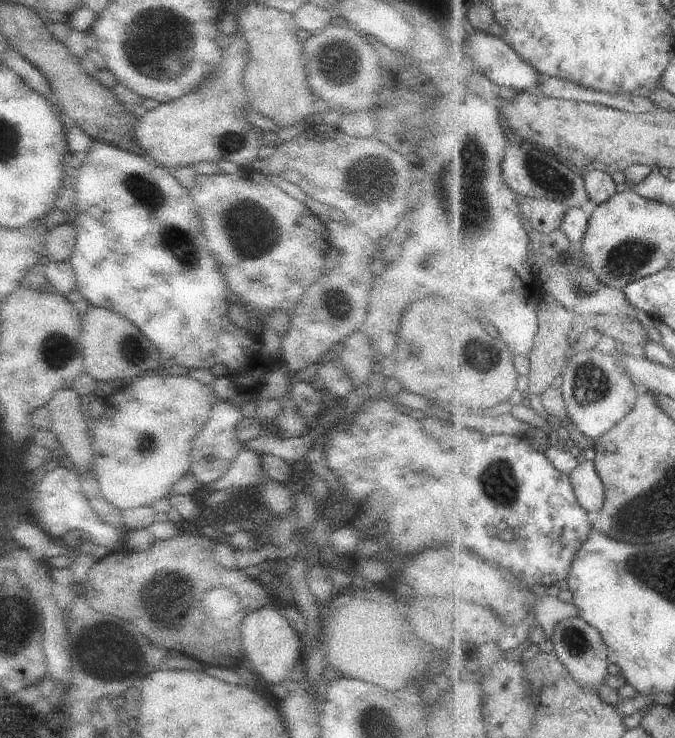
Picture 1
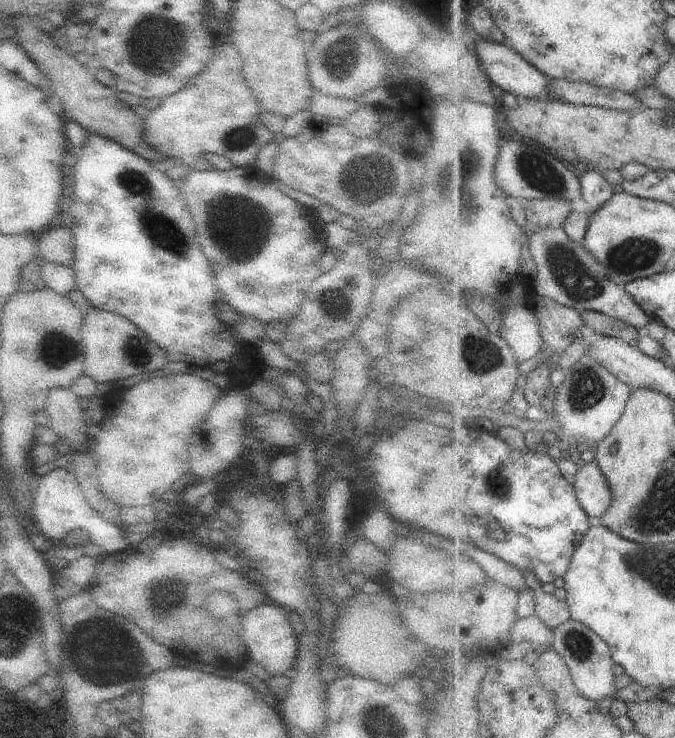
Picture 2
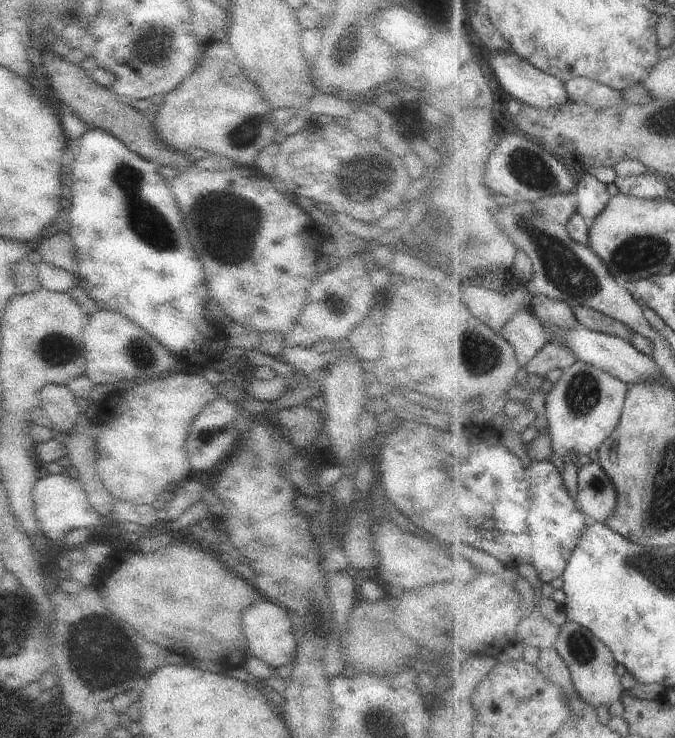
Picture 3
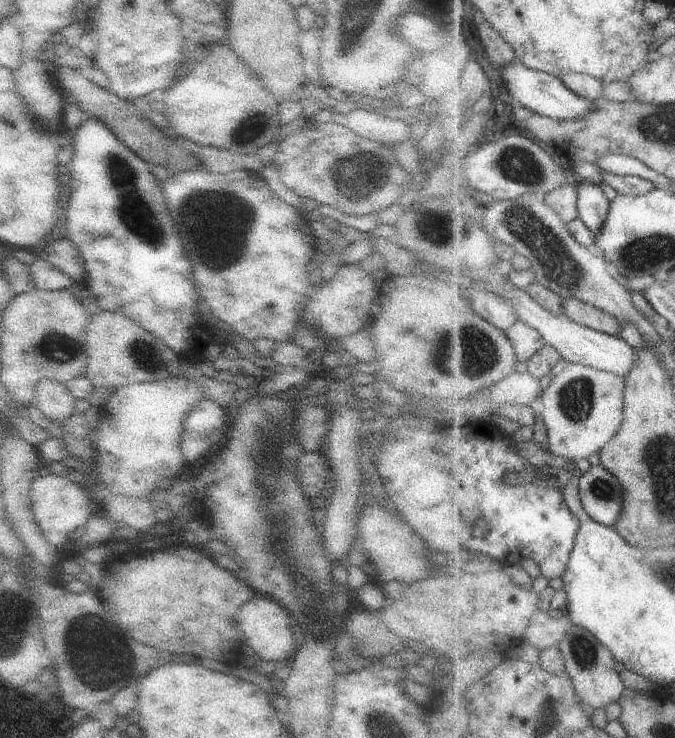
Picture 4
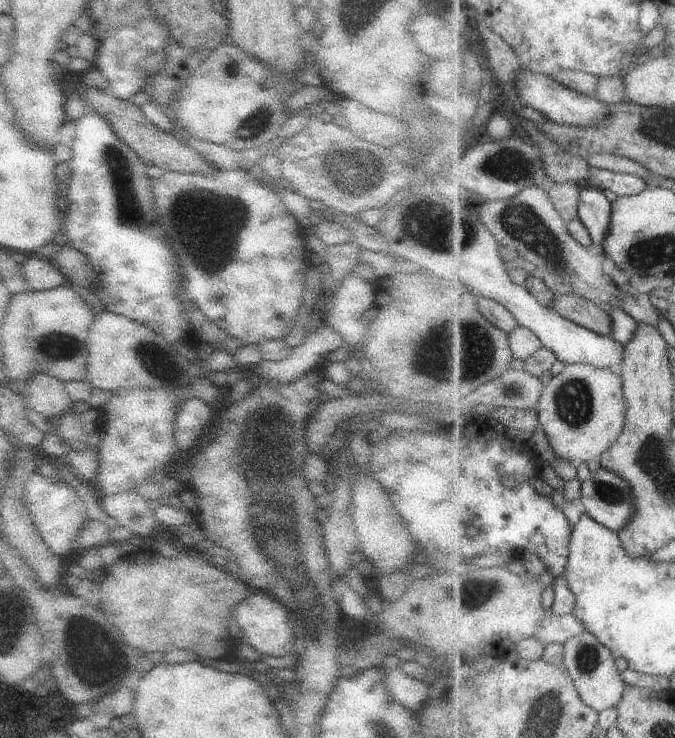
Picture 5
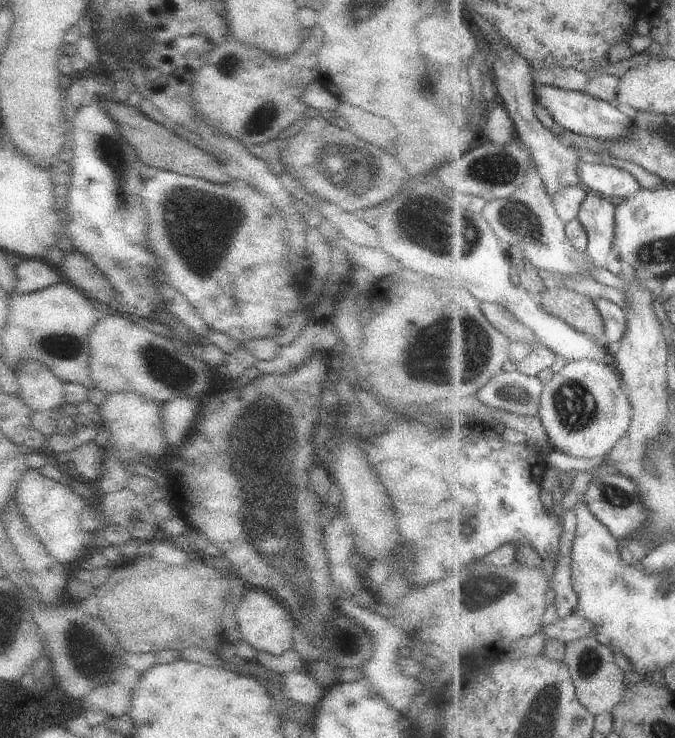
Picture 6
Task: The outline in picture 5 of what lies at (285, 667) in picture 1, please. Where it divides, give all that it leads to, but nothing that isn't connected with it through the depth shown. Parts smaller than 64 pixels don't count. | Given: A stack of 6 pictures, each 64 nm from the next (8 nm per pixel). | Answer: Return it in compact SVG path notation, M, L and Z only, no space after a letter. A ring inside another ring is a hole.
M250 590L247 598L238 604L235 611L236 624L243 634L243 641L247 642L255 652L268 657L282 657L293 652L293 635L291 632L291 617L289 612L270 595L257 590Z

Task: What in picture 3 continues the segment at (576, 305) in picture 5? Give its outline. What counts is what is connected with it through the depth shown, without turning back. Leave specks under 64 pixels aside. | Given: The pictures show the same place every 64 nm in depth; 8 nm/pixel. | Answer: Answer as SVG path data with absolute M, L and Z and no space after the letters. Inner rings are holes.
M584 306L570 308L577 315L580 324L591 330L618 336L628 341L634 333L624 322L611 318L601 311Z

